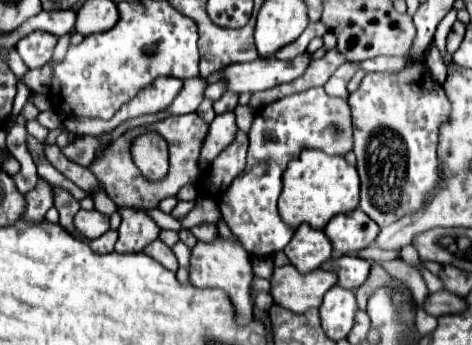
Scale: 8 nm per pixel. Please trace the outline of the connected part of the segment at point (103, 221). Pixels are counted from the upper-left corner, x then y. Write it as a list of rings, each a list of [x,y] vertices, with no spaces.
[[[82,210],[74,218],[76,230],[88,238],[100,238],[106,230],[110,229],[109,217],[100,214],[98,210]]]

